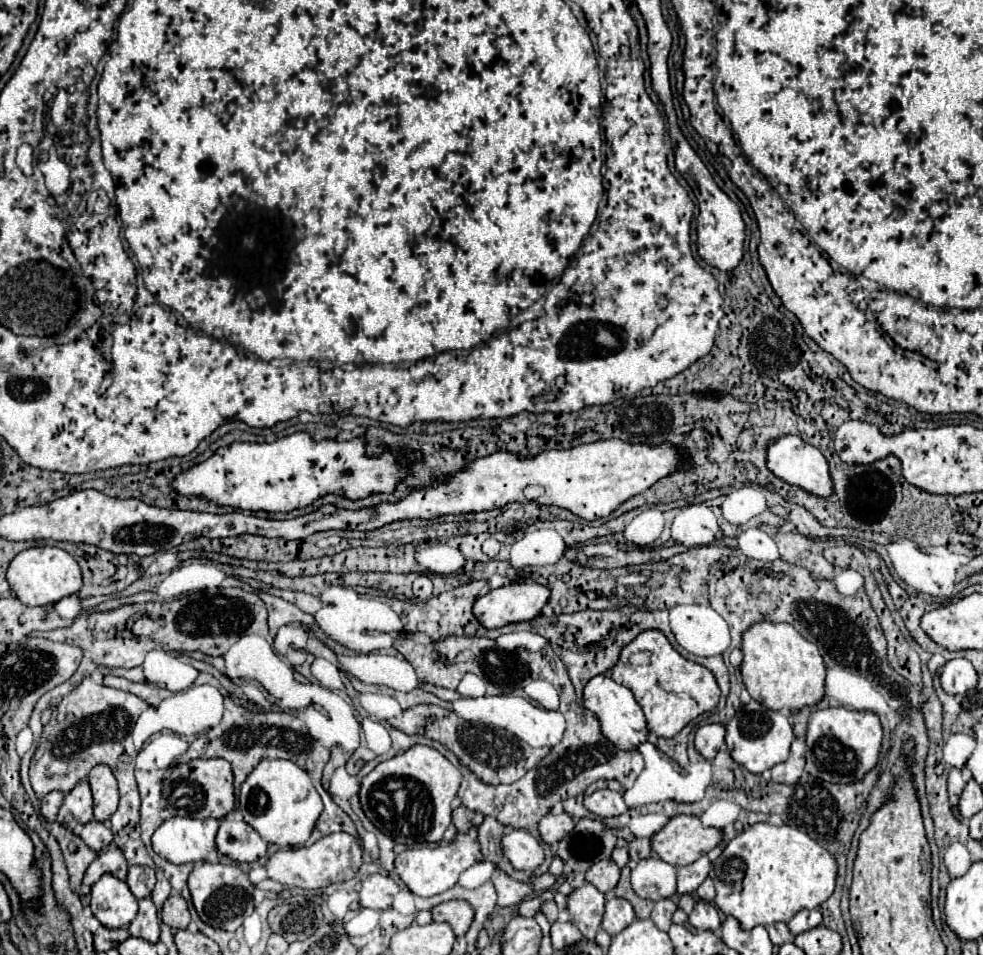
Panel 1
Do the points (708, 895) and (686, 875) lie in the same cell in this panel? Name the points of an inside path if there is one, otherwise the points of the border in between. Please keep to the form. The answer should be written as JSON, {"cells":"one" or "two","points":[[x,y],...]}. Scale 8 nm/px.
{"cells":"two","points":[[694,894],[695,890],[697,890],[697,888],[701,886],[701,884],[705,881],[705,878],[707,878],[707,876],[712,872]]}

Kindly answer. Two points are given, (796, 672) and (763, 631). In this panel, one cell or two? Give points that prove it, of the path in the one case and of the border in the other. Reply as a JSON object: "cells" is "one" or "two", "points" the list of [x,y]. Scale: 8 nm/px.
{"cells":"one","points":[[796,669]]}

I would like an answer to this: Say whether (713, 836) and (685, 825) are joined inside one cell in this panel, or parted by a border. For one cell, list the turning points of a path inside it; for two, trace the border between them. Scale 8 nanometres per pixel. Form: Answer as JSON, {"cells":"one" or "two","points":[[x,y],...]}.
{"cells":"one","points":[[697,832]]}

